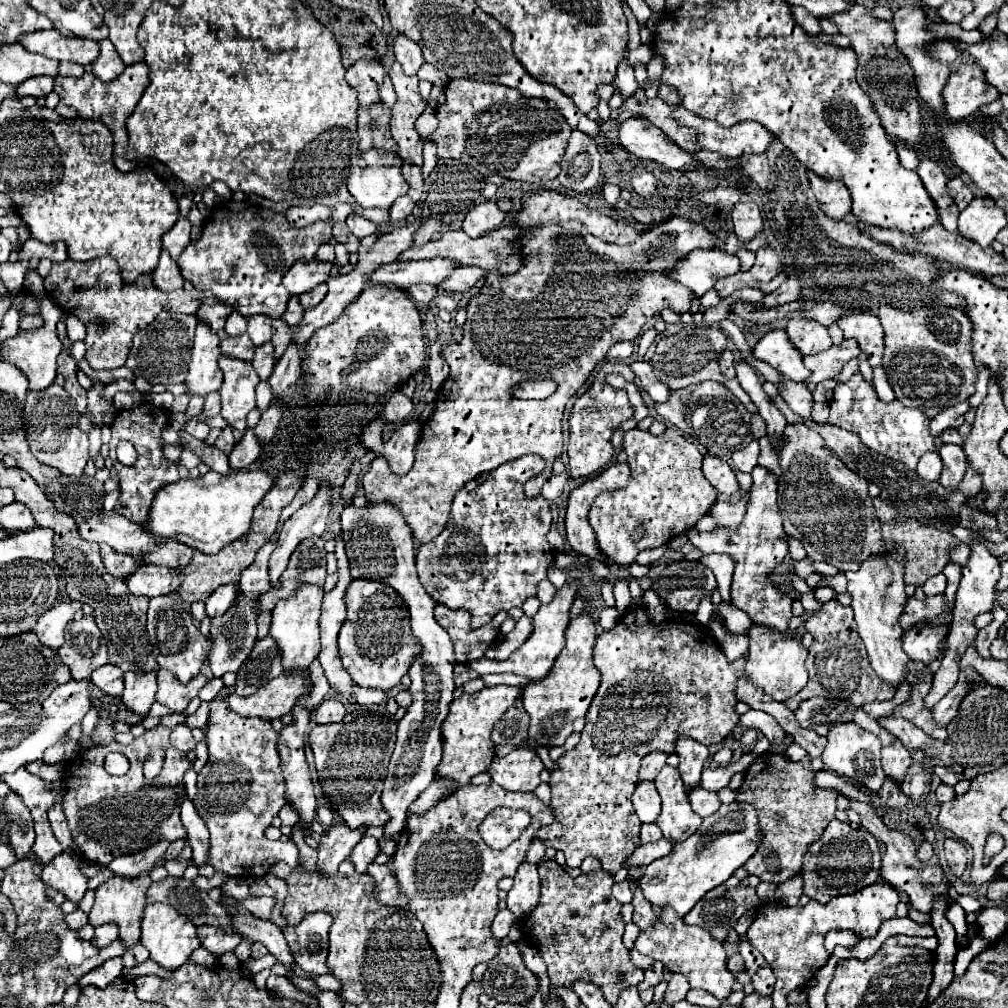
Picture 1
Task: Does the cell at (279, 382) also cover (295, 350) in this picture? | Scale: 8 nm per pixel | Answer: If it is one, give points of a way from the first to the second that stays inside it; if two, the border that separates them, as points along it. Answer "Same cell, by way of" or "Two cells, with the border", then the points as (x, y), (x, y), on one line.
Same cell, by way of (288, 377)

